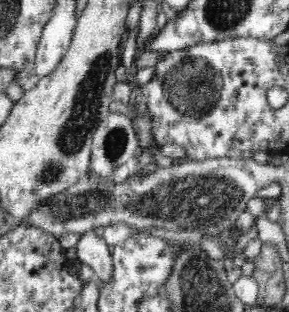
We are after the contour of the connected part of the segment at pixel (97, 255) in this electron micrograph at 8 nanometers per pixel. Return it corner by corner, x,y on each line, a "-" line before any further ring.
91,231
89,235
82,234
74,246
74,258
86,262
94,270
94,276
104,277
109,275
111,269
110,253
111,246
107,244
103,236
98,236

